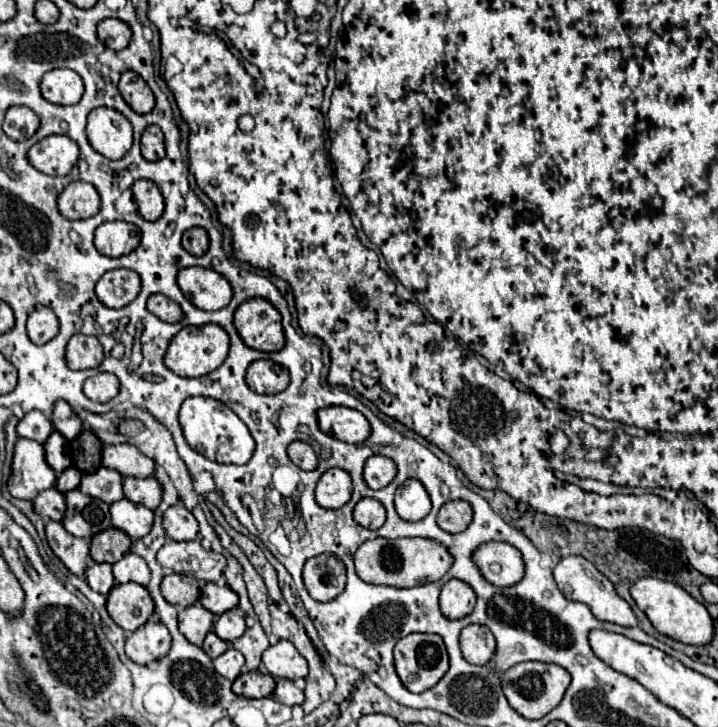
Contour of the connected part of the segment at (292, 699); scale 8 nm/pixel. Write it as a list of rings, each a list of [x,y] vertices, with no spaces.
[[[277,678],[277,688],[275,688],[275,694],[279,696],[279,700],[287,706],[295,706],[295,704],[303,704],[305,702],[305,692],[301,688],[295,686],[293,680],[287,680],[287,678]]]

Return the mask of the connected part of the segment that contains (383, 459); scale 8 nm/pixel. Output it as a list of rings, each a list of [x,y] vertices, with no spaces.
[[[371,456],[365,462],[365,470],[363,470],[363,478],[367,482],[369,488],[379,490],[385,488],[397,474],[397,466],[391,458],[387,456]]]

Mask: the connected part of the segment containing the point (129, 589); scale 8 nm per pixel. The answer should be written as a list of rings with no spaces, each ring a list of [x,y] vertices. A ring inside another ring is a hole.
[[[127,582],[117,584],[109,592],[107,612],[127,634],[131,634],[155,614],[155,604],[145,586]]]

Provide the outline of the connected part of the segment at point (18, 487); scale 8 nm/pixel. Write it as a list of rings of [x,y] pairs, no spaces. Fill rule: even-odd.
[[[19,438],[15,446],[13,474],[9,480],[11,496],[31,500],[35,494],[39,494],[39,490],[53,488],[55,478],[55,470],[51,470],[43,458],[43,446],[39,442],[27,442],[27,438]]]

